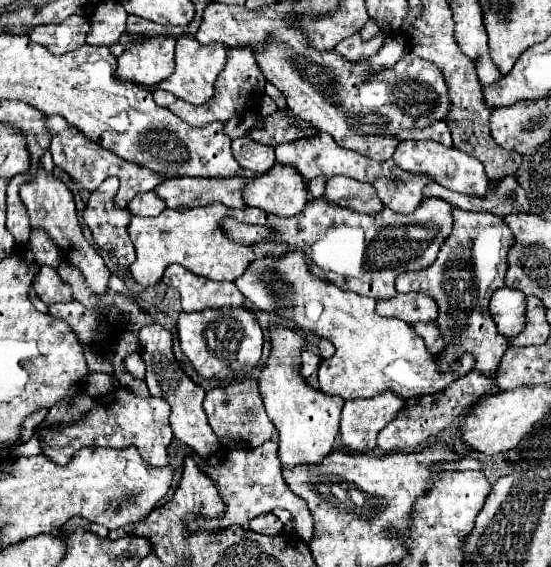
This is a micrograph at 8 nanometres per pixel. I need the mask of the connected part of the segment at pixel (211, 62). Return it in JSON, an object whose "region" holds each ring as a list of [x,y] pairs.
{"region":[[[178,37],[174,73],[168,79],[164,79],[162,83],[158,83],[156,87],[152,87],[150,91],[164,89],[164,91],[176,95],[178,99],[184,99],[194,105],[202,105],[202,103],[210,101],[210,97],[214,95],[214,81],[220,75],[220,71],[224,69],[224,65],[226,65],[226,45],[222,45],[222,43],[200,45],[194,37]]]}

